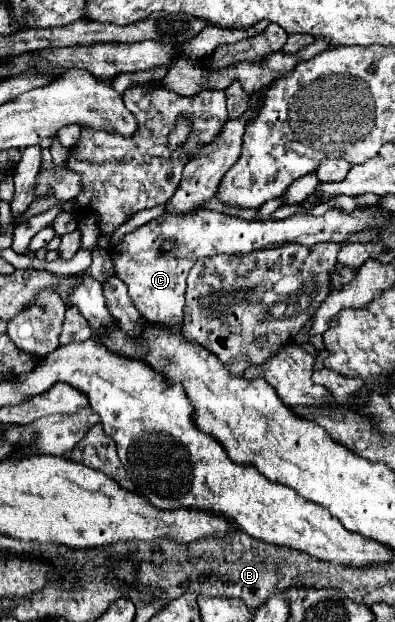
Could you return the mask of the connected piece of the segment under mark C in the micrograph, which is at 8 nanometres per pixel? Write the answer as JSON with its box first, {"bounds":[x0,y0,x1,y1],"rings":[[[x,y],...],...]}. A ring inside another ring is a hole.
{"bounds":[111,206,379,326],"rings":[[[363,206],[355,208],[353,212],[329,210],[323,216],[297,214],[285,220],[265,222],[249,222],[211,210],[165,214],[125,234],[119,244],[111,248],[111,258],[115,264],[117,278],[121,278],[129,288],[129,298],[133,306],[153,324],[175,326],[183,320],[185,278],[199,258],[213,254],[245,254],[263,248],[279,248],[283,244],[313,246],[317,242],[347,242],[353,240],[353,236],[359,232],[359,226],[367,224],[379,212],[379,206]],[[165,240],[175,240],[175,246],[167,254],[161,254],[159,248]]]}

